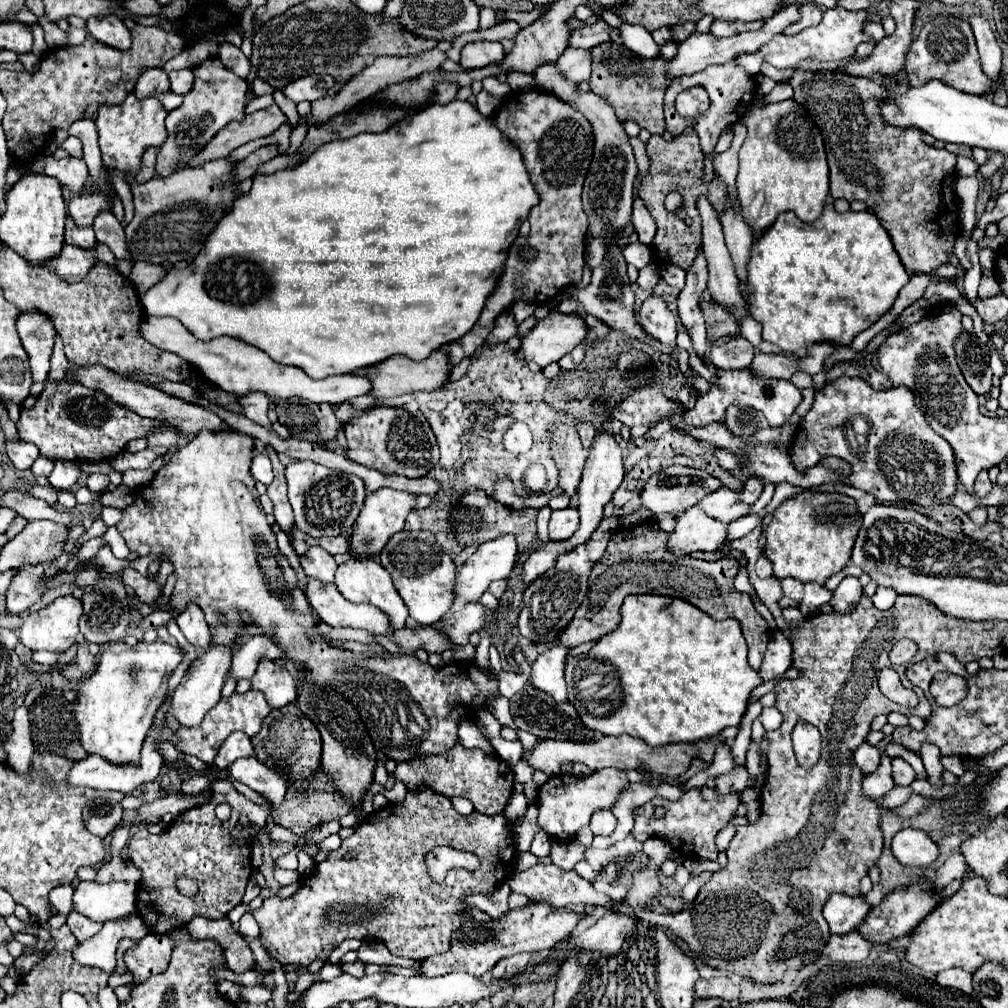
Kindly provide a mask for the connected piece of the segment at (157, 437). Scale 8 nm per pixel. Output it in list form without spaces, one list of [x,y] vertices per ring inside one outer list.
[[[167,428],[163,432],[153,432],[147,436],[149,440],[149,446],[173,446],[173,444],[179,444],[179,434],[173,430],[173,428]]]

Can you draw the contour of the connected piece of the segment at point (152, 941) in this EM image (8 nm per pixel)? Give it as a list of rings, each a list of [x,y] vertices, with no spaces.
[[[151,932],[143,940],[139,940],[135,948],[125,952],[125,964],[133,974],[133,980],[114,989],[120,1004],[129,998],[135,984],[141,984],[151,974],[163,972],[167,968],[171,950],[173,950],[173,940],[167,934],[161,936],[157,932]]]

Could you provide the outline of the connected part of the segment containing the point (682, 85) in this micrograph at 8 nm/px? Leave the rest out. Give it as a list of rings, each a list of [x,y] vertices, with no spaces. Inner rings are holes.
[[[725,64],[725,66],[707,66],[705,70],[697,72],[697,74],[691,74],[691,76],[681,76],[677,80],[671,82],[671,86],[667,88],[665,92],[665,122],[667,122],[667,132],[671,136],[679,136],[685,128],[695,128],[699,132],[699,138],[701,138],[701,148],[705,154],[711,154],[715,144],[717,144],[717,138],[719,134],[723,132],[723,128],[739,122],[745,112],[749,110],[749,104],[753,102],[753,94],[755,94],[755,80],[749,72],[745,72],[745,68],[741,68],[739,64]],[[691,86],[703,86],[709,94],[709,110],[705,114],[697,114],[693,118],[685,118],[685,116],[679,116],[677,110],[675,110],[675,98],[679,92],[683,92],[685,88],[691,88]]]

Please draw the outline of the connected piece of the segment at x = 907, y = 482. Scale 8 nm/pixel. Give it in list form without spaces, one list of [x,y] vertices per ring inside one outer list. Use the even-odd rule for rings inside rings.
[[[841,376],[835,382],[829,382],[823,390],[815,392],[813,408],[807,412],[803,422],[797,428],[797,436],[789,446],[791,464],[805,472],[807,468],[813,468],[823,458],[833,456],[839,460],[845,460],[851,466],[851,474],[843,480],[843,484],[859,488],[867,494],[873,494],[877,502],[881,504],[919,504],[923,508],[935,508],[939,504],[945,504],[955,492],[957,492],[957,468],[953,462],[953,448],[945,438],[935,434],[925,416],[919,412],[915,404],[915,394],[909,392],[909,388],[899,386],[891,390],[873,390],[865,380],[861,378],[849,378]],[[907,438],[915,438],[925,444],[923,450],[915,450]]]

